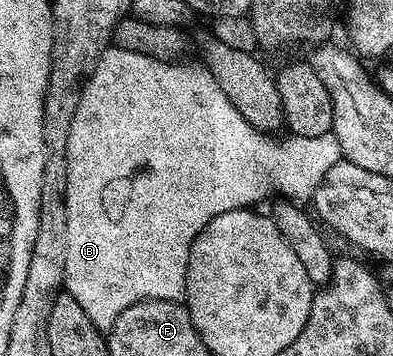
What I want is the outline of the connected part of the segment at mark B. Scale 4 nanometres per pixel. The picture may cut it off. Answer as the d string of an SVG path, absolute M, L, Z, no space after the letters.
M109 48L104 51L103 56L98 60L98 64L88 76L88 81L84 83L84 91L80 94L78 100L78 112L74 112L74 116L70 120L70 136L66 140L66 272L64 273L63 289L70 296L74 296L74 300L78 300L78 304L86 311L86 316L90 316L90 324L94 324L101 330L107 332L112 329L114 320L118 320L118 316L122 316L122 312L126 312L126 308L130 308L136 302L144 302L148 298L157 298L158 300L166 300L167 302L175 302L184 298L184 289L188 283L188 261L190 260L190 248L194 244L194 240L198 236L198 232L202 232L202 228L206 228L206 224L210 224L210 220L214 220L214 216L222 216L222 212L230 212L241 208L248 208L253 205L252 201L260 194L260 186L256 183L256 174L280 174L280 186L285 190L289 199L295 200L297 203L304 204L308 198L311 199L315 195L318 184L322 182L326 176L326 172L330 172L330 168L334 168L334 164L338 164L342 160L340 153L340 145L338 140L331 134L323 134L322 136L310 136L309 138L297 138L295 136L284 136L281 142L271 142L271 137L265 136L261 131L254 129L251 124L244 119L242 112L238 112L238 108L234 108L234 104L226 96L226 92L222 92L222 88L214 80L214 76L203 65L197 66L180 66L179 61L163 62L154 56L146 56L142 52L126 52L125 50L117 50Z

